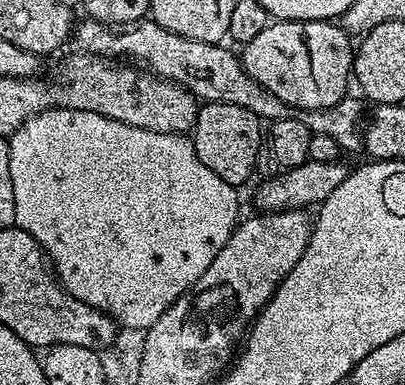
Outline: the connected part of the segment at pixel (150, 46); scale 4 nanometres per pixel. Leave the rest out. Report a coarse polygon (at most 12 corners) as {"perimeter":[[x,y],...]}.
{"perimeter":[[152,20],[77,23],[83,54],[141,64],[203,103],[295,117],[225,45]]}

